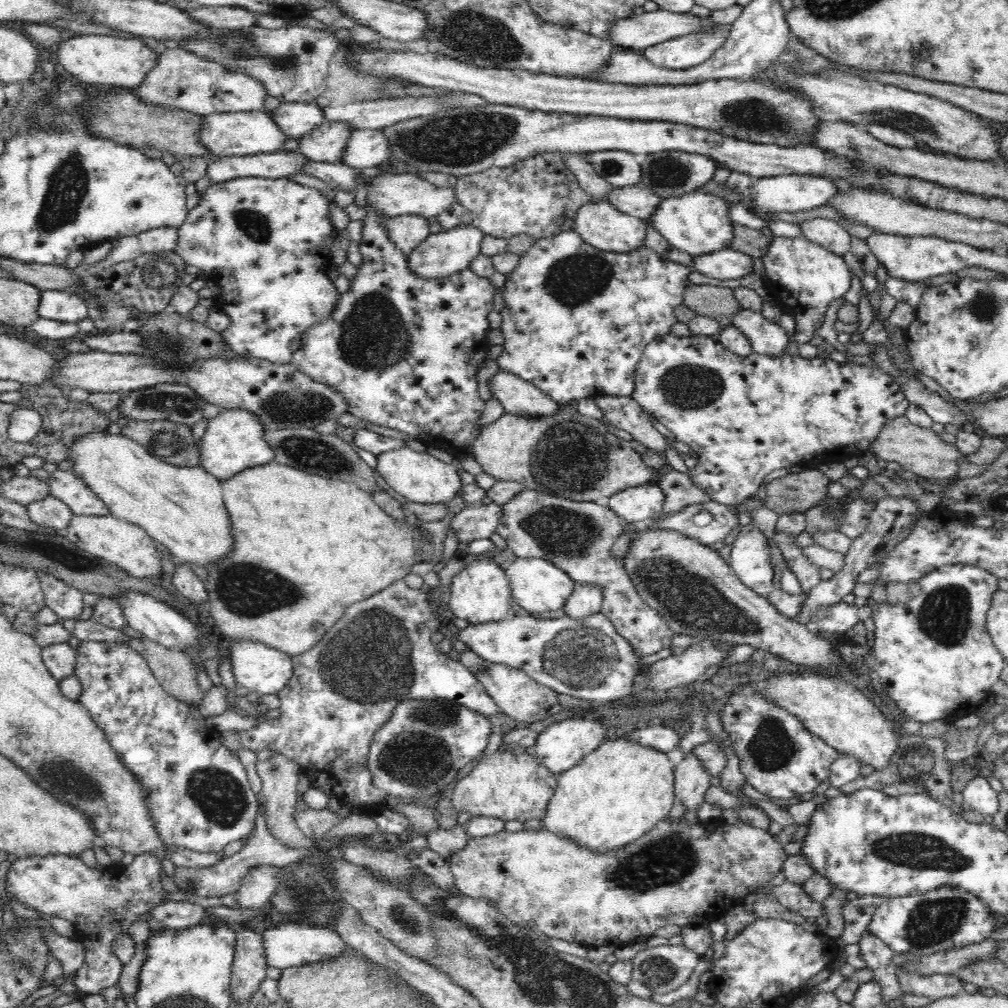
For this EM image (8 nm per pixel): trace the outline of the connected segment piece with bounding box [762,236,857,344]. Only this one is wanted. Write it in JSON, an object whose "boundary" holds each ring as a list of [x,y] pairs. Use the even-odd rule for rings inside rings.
{"boundary":[[[803,236],[798,238],[774,237],[774,240],[768,246],[768,252],[762,256],[762,261],[764,261],[764,269],[766,269],[766,274],[763,277],[765,285],[771,291],[783,312],[791,313],[795,318],[796,331],[793,339],[798,344],[810,343],[824,322],[828,304],[832,300],[843,297],[846,292],[854,293],[857,286],[854,275],[844,258],[807,240]]]}

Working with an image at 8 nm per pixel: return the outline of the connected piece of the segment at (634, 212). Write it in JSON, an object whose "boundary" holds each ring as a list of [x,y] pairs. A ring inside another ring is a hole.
{"boundary":[[[642,184],[614,187],[611,192],[606,200],[610,205],[629,216],[641,218],[646,224],[650,224],[650,216],[656,212],[661,199]]]}

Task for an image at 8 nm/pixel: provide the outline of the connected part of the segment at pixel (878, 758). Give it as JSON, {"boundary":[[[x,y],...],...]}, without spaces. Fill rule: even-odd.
{"boundary":[[[814,672],[785,673],[767,680],[760,690],[769,702],[782,706],[798,718],[806,729],[828,747],[836,749],[840,755],[852,755],[861,764],[868,764],[874,770],[888,767],[890,758],[898,749],[901,735],[894,732],[893,724],[886,720],[884,712],[842,678],[828,678]]]}

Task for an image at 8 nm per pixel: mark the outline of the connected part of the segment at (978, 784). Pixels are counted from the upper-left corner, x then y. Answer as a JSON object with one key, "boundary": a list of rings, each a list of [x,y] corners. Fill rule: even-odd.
{"boundary":[[[986,774],[967,782],[963,790],[963,802],[971,806],[972,812],[994,817],[999,810],[999,793],[992,788]]]}

